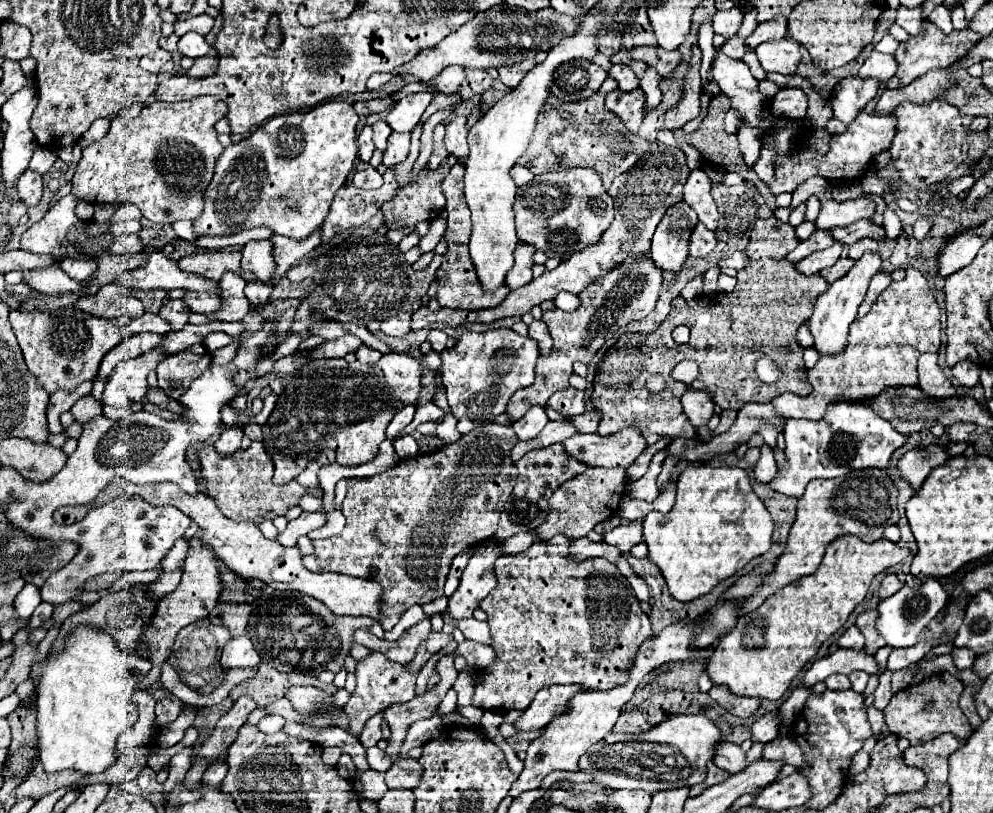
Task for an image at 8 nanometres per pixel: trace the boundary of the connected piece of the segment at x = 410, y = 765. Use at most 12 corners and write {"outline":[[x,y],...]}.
{"outline":[[398,758],[386,772],[388,788],[416,788],[422,766]]}

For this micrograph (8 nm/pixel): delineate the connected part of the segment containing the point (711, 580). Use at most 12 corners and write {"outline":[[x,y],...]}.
{"outline":[[690,464],[648,556],[688,602],[768,552],[742,468]]}

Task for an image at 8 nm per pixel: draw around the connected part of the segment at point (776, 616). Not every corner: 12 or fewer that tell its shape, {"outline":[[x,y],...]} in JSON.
{"outline":[[840,536],[820,568],[738,618],[706,664],[738,696],[790,680],[910,556]]}

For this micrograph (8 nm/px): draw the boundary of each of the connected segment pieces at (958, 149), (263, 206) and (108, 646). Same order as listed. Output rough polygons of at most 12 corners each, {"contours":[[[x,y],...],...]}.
{"contours":[[[906,102],[890,146],[912,190],[968,158],[956,106]],[[332,100],[230,144],[196,238],[306,240],[358,156]],[[72,628],[28,678],[44,770],[98,774],[146,658]]]}

